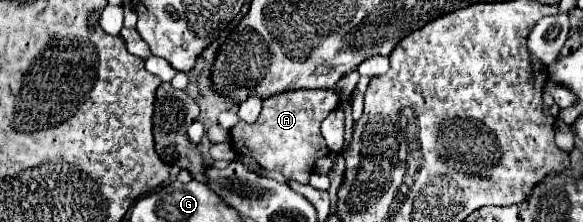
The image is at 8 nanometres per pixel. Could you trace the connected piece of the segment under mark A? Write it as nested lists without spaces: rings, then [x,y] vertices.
[[[301,89],[301,91],[293,91],[293,93],[281,93],[275,97],[269,97],[263,101],[263,109],[259,115],[259,121],[253,125],[247,125],[243,121],[239,121],[233,129],[231,129],[231,139],[233,139],[233,149],[241,155],[251,155],[257,159],[257,163],[261,163],[265,169],[269,171],[279,171],[283,173],[287,179],[295,179],[297,183],[307,183],[309,175],[313,173],[313,163],[317,157],[321,157],[327,149],[325,149],[325,139],[321,137],[321,121],[339,107],[341,97],[339,93],[331,91],[331,89]]]

